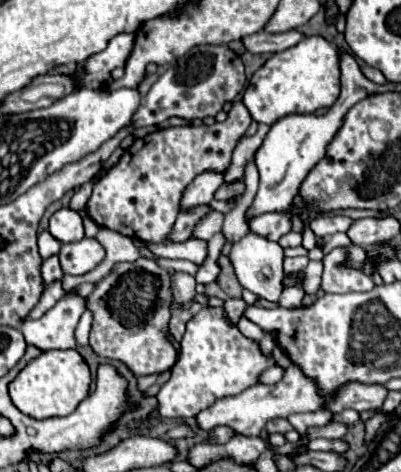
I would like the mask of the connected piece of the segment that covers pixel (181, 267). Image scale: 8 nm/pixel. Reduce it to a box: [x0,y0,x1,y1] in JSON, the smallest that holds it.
[157,258,198,276]

